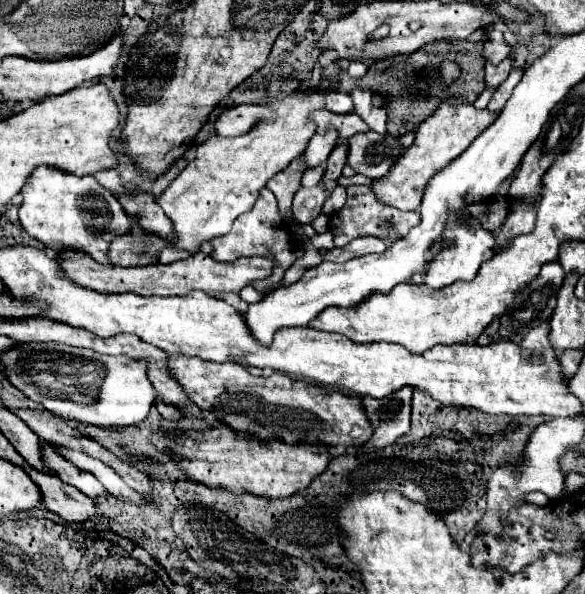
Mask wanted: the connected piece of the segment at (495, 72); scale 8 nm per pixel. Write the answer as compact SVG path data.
M512 53L508 57L504 57L498 65L486 63L486 87L496 89L502 83L502 79L506 79L510 69L512 69Z

